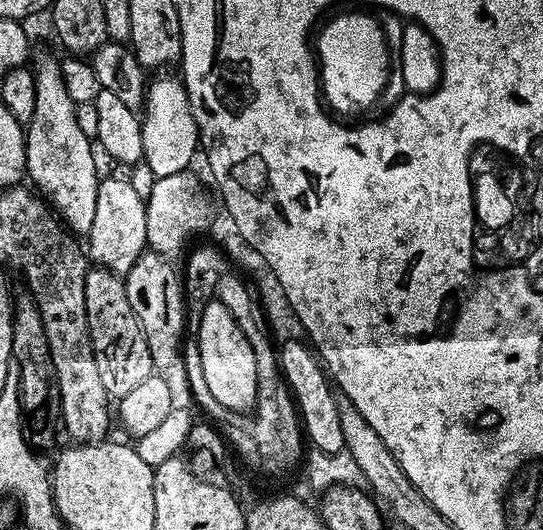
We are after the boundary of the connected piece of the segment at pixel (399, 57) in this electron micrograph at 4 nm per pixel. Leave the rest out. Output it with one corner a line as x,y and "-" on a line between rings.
315,25
305,30
305,51
309,51
309,67
313,67
313,95
317,95
317,111
333,123
333,127
341,127
341,131
361,131
361,127
381,127
405,99
433,99
437,87
425,87
425,91
417,91
417,87
409,87
409,79
405,79
405,51
397,45
387,46
385,54
385,79
381,79
381,87
377,87
377,95
373,95
373,103
365,103
365,107
357,107
357,111
345,111
345,107
337,107
333,99
329,99
329,87
325,87
325,55
321,55
321,39
325,39
325,26

